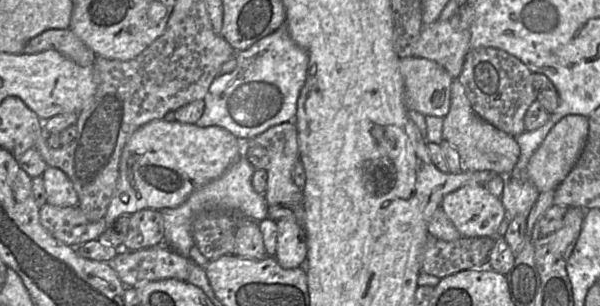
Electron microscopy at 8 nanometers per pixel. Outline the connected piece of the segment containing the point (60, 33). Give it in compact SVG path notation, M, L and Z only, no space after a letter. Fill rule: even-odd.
M49 29L31 38L20 53L56 50L81 66L93 66L97 55L70 29Z

